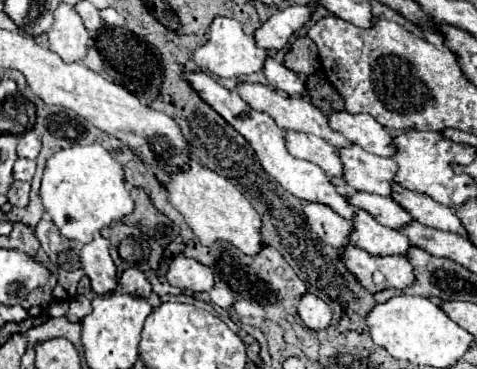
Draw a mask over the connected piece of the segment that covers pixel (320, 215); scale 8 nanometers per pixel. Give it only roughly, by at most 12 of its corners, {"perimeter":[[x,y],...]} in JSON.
{"perimeter":[[306,202],[310,228],[336,250],[350,244],[352,224],[326,204]]}

